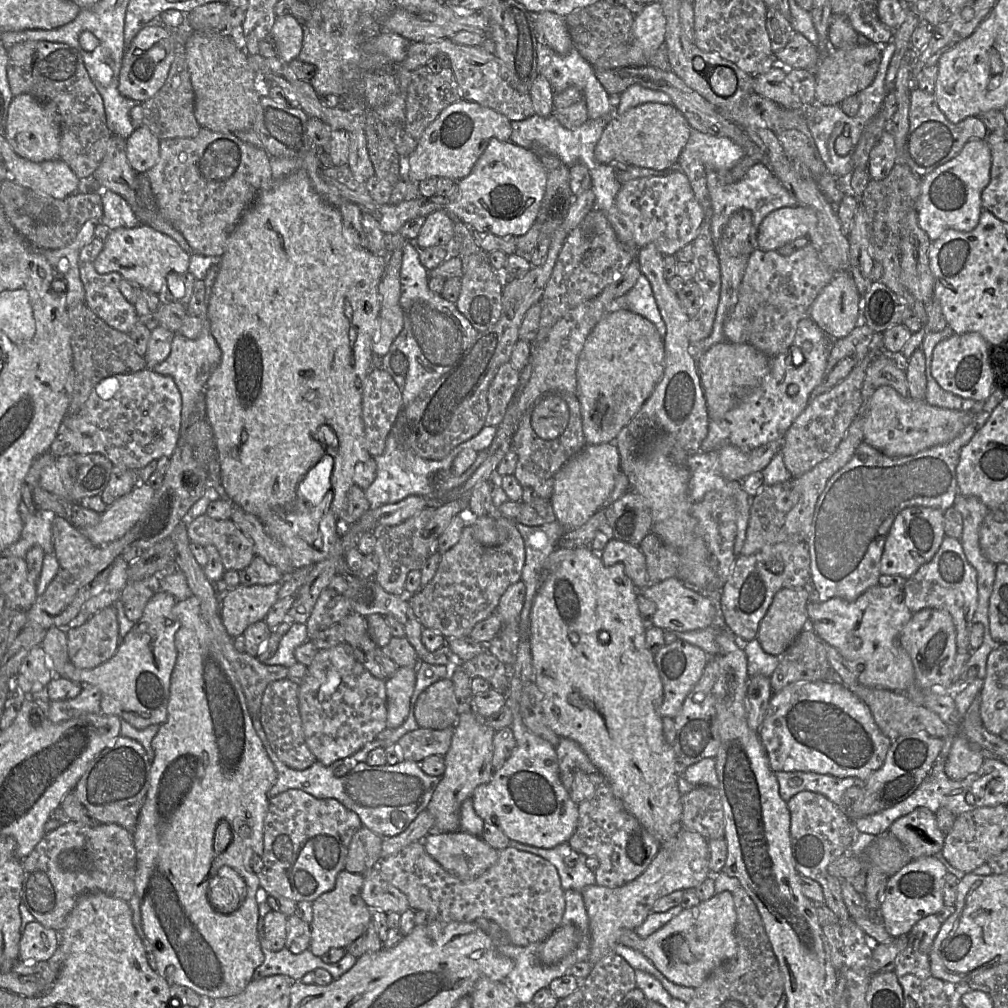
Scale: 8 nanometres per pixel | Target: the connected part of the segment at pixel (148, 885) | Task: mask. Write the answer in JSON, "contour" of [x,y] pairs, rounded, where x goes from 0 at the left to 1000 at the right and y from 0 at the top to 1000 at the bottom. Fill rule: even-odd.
{"contour":[[[189,590],[184,595],[176,596],[172,601],[171,606],[179,617],[179,622],[173,632],[176,654],[169,676],[166,713],[159,719],[156,728],[151,734],[153,754],[150,757],[148,783],[139,804],[136,817],[132,823],[136,854],[134,887],[138,891],[140,919],[144,928],[152,938],[151,945],[154,947],[157,959],[155,964],[163,970],[168,977],[180,977],[188,980],[204,994],[209,994],[216,990],[230,989],[241,984],[244,978],[251,972],[254,960],[262,953],[262,946],[258,938],[255,923],[257,896],[254,887],[258,881],[258,874],[257,868],[253,866],[249,860],[249,851],[251,848],[256,848],[260,851],[261,848],[262,814],[268,794],[266,786],[274,777],[276,767],[252,723],[250,710],[246,704],[239,680],[236,677],[229,660],[222,652],[211,627],[200,611],[196,592]],[[220,813],[224,813],[228,818],[230,834],[223,844],[215,847],[211,842],[211,833],[215,816]],[[237,817],[246,817],[249,820],[250,824],[247,830],[241,831],[238,829],[236,826]],[[220,859],[231,861],[242,872],[245,879],[245,886],[241,895],[228,906],[221,906],[214,903],[208,896],[206,890],[208,872],[214,868],[216,862]]]}

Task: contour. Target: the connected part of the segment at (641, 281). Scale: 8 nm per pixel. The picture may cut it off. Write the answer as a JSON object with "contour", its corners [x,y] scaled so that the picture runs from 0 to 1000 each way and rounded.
{"contour":[[[635,273],[630,283],[620,292],[622,307],[638,313],[649,321],[655,334],[661,332],[661,322],[652,304],[647,285],[640,273]]]}

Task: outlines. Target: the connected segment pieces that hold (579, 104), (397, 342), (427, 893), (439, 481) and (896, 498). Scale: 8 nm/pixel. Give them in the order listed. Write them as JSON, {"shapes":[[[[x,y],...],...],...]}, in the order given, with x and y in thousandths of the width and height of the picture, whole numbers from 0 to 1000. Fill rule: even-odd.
{"shapes":[[[[570,85],[550,92],[549,107],[548,113],[563,128],[571,128],[584,118],[578,93]]],[[[403,239],[400,245],[396,300],[401,321],[386,347],[398,349],[405,359],[402,382],[398,387],[400,404],[406,402],[429,378],[445,369],[474,331],[451,301],[426,288],[426,269],[417,260],[416,247],[411,239]]],[[[419,834],[410,835],[395,846],[377,852],[374,860],[381,871],[404,890],[407,902],[424,904],[430,908],[430,912],[439,915],[466,916],[474,911],[487,913],[502,925],[506,936],[512,938],[539,935],[559,915],[561,884],[554,865],[543,853],[525,845],[506,840],[495,843],[493,855],[469,873],[457,873],[442,864],[424,846]]],[[[481,422],[472,433],[452,442],[438,456],[424,456],[401,445],[394,438],[392,432],[387,430],[380,449],[371,453],[373,471],[371,477],[361,486],[362,493],[369,504],[396,498],[407,491],[425,495],[439,494],[446,486],[459,481],[483,455],[483,445],[488,440],[492,430],[493,424]],[[460,445],[469,445],[474,448],[473,455],[461,469],[451,472],[447,468],[447,461],[450,454]]],[[[961,421],[944,438],[897,453],[881,453],[872,446],[855,438],[845,454],[832,465],[819,479],[808,505],[802,530],[802,543],[805,554],[805,583],[813,597],[824,593],[848,596],[863,582],[872,580],[873,556],[877,540],[889,512],[905,502],[929,504],[938,508],[945,503],[950,490],[948,463],[953,445],[961,439],[968,425]]]]}

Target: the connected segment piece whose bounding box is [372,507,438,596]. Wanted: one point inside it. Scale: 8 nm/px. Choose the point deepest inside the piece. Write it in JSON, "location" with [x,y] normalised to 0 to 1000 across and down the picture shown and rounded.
{"location":[398,544]}

